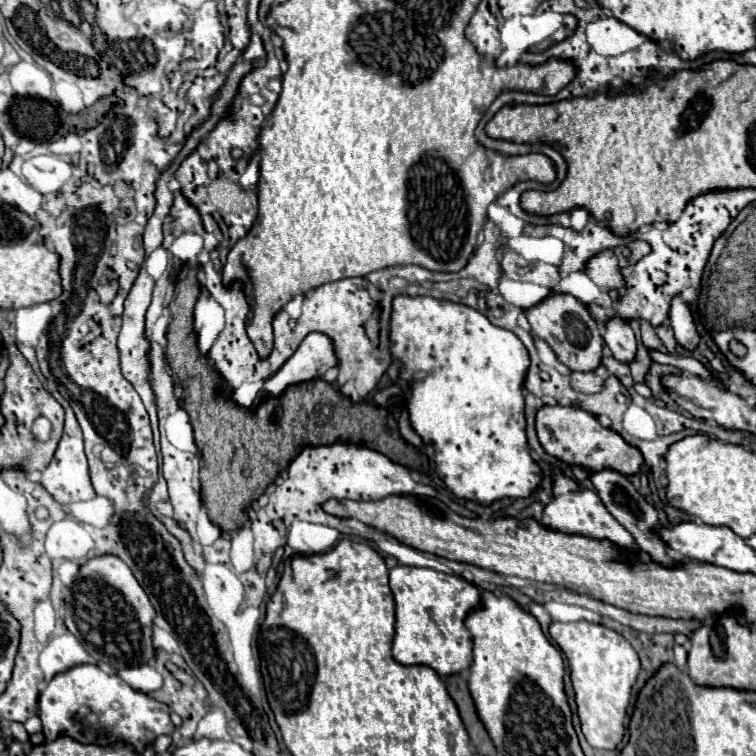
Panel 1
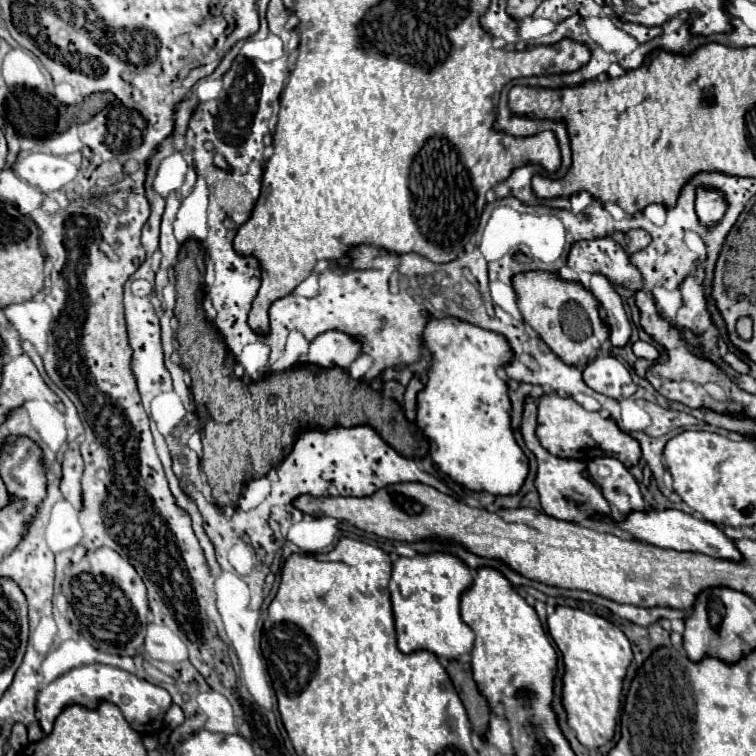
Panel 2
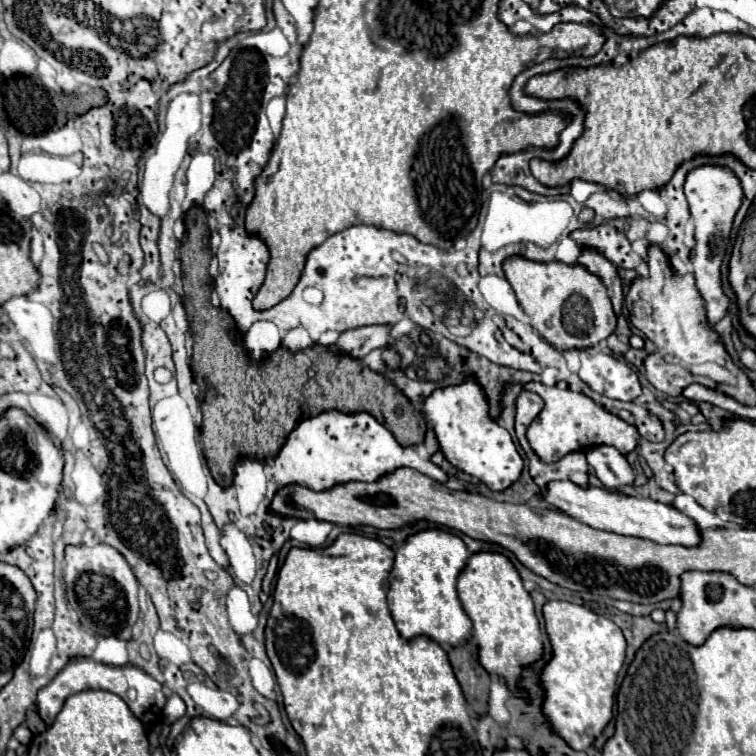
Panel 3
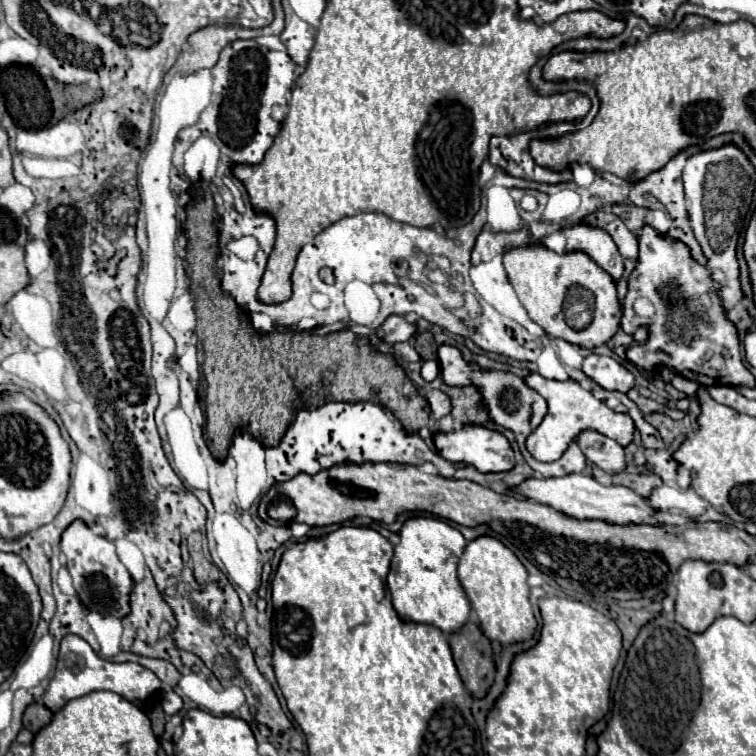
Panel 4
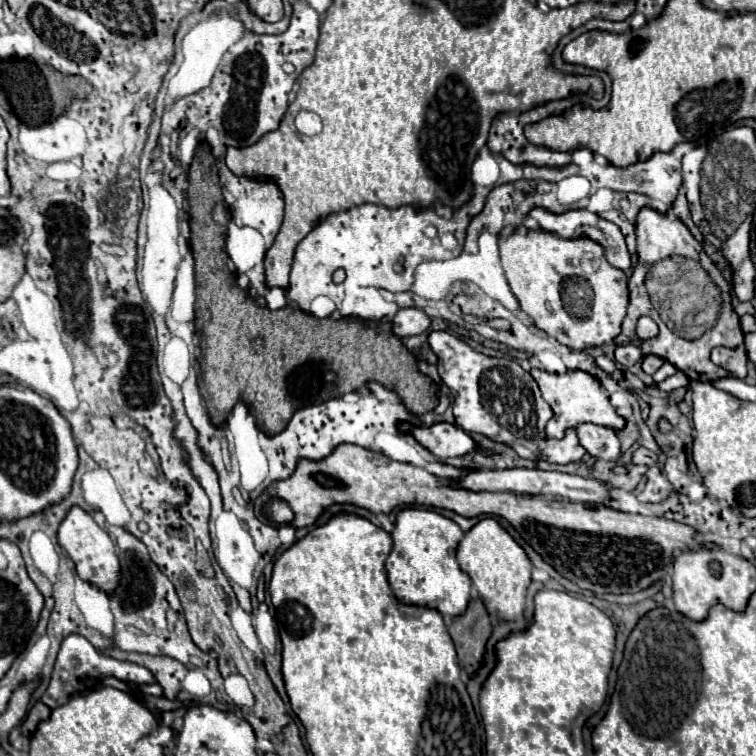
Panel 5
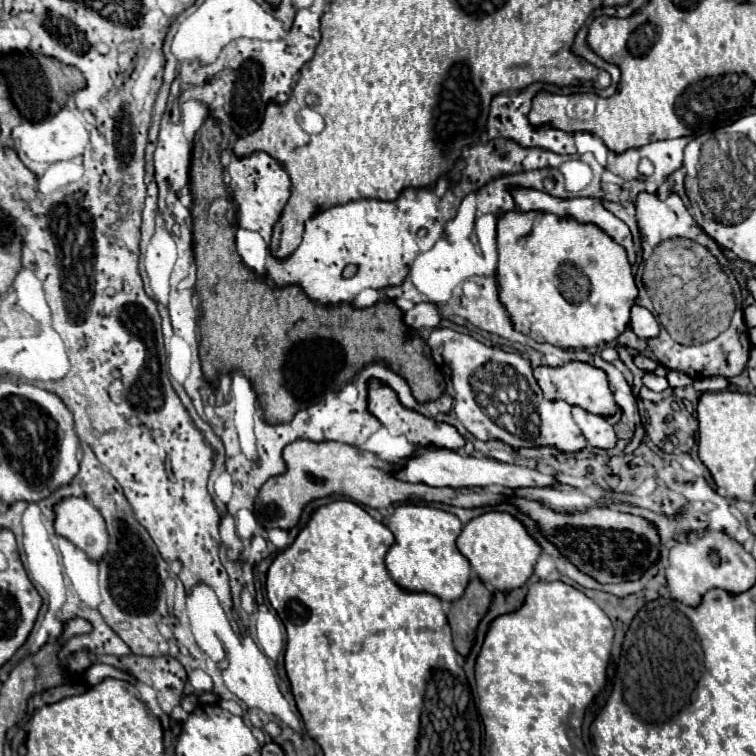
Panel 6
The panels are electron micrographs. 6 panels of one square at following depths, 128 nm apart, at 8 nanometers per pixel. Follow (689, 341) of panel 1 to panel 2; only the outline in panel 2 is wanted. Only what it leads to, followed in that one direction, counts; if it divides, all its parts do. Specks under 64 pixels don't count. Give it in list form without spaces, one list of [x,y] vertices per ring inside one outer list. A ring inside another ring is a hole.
[[[688,276],[688,280],[682,282],[682,294],[684,304],[678,310],[676,322],[694,334],[704,334],[712,326],[712,316],[708,312],[708,300],[702,282],[698,282],[696,276]]]

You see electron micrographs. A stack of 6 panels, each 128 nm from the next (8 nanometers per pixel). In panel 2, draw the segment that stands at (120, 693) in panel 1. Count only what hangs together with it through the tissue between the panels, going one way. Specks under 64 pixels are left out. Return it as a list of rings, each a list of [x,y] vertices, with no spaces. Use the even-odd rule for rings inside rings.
[[[88,664],[88,666],[78,666],[78,668],[62,674],[60,678],[56,678],[54,682],[50,682],[48,686],[44,686],[40,690],[38,702],[36,702],[38,722],[40,722],[42,730],[46,734],[50,734],[56,716],[64,710],[66,704],[78,702],[86,708],[96,708],[96,704],[100,700],[114,702],[122,710],[122,714],[130,722],[130,726],[140,734],[158,734],[164,728],[164,714],[172,704],[172,698],[164,688],[160,688],[144,678],[138,678],[126,670],[112,668],[106,664]]]

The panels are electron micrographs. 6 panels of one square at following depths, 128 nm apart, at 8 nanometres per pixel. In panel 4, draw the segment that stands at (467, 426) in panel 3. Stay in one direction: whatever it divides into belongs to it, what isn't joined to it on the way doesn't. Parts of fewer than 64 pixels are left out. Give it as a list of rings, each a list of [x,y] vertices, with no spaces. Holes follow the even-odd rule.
[[[468,426],[462,432],[436,432],[434,434],[434,446],[438,456],[442,456],[448,462],[464,462],[476,466],[480,472],[504,472],[514,466],[514,452],[508,440],[494,430],[482,428],[482,426]]]

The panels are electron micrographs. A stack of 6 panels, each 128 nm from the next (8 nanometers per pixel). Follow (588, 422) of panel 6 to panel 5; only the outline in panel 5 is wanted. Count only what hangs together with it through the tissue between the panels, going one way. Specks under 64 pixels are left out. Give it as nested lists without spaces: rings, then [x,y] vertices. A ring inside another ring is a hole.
[[[580,424],[576,428],[580,444],[586,448],[590,456],[602,460],[618,460],[620,456],[620,440],[612,428],[604,428],[598,424]]]

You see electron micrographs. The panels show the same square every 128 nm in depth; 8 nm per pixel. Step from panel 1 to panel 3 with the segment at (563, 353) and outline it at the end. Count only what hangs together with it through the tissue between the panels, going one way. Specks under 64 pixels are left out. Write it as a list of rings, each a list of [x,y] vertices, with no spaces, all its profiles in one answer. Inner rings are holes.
[[[510,256],[504,262],[504,274],[516,292],[520,306],[534,330],[550,344],[562,350],[582,350],[606,340],[616,330],[616,314],[608,298],[606,286],[584,266],[568,266],[564,262],[534,262],[524,256]]]

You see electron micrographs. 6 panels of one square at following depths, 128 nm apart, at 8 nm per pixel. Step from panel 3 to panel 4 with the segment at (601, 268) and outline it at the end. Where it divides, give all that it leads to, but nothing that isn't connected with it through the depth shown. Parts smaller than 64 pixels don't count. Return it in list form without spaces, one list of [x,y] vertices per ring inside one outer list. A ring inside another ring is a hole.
[[[576,222],[564,228],[562,234],[566,236],[568,250],[582,250],[590,254],[590,258],[598,266],[602,266],[614,280],[620,280],[624,272],[624,258],[620,256],[618,246],[604,228],[586,222]]]

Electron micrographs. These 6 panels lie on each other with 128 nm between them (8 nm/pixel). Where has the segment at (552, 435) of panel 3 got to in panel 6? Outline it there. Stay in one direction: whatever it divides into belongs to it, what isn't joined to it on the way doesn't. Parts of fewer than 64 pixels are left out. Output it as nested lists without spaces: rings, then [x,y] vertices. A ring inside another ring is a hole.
[[[568,362],[558,368],[538,366],[538,368],[534,368],[534,378],[538,380],[538,384],[544,392],[544,398],[548,398],[548,400],[564,400],[568,404],[582,406],[584,410],[598,414],[598,416],[610,416],[618,410],[612,390],[608,388],[606,372],[596,366],[590,366],[586,362]]]

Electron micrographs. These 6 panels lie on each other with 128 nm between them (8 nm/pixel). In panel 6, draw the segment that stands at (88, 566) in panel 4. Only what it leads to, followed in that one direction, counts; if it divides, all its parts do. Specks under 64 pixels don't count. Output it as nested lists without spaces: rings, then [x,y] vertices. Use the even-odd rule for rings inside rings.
[[[68,496],[54,504],[56,534],[68,538],[90,558],[100,560],[108,548],[108,532],[102,514],[86,498]]]

